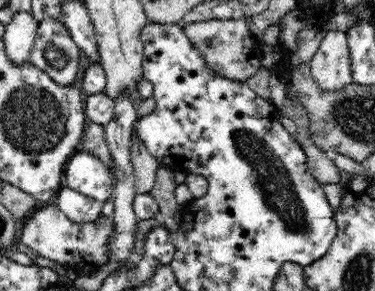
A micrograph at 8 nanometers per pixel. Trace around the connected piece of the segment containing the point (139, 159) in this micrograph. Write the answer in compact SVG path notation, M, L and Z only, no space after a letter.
M135 134L130 151L137 194L150 194L156 181L157 169L161 165L153 155L149 154L143 142Z

